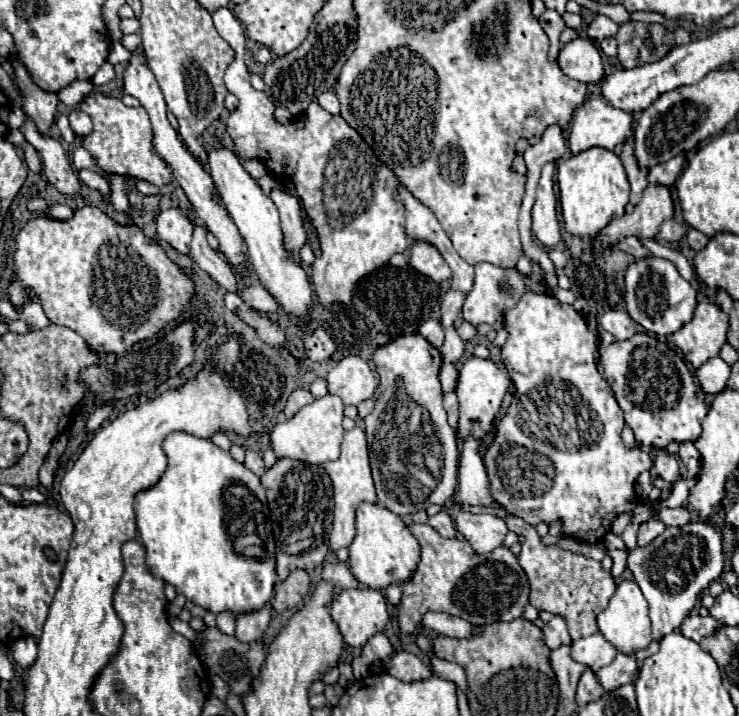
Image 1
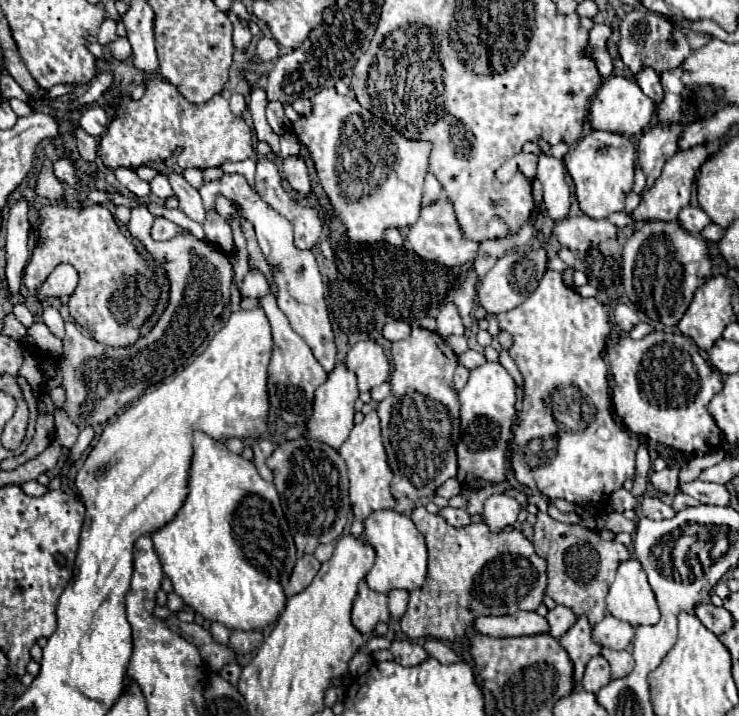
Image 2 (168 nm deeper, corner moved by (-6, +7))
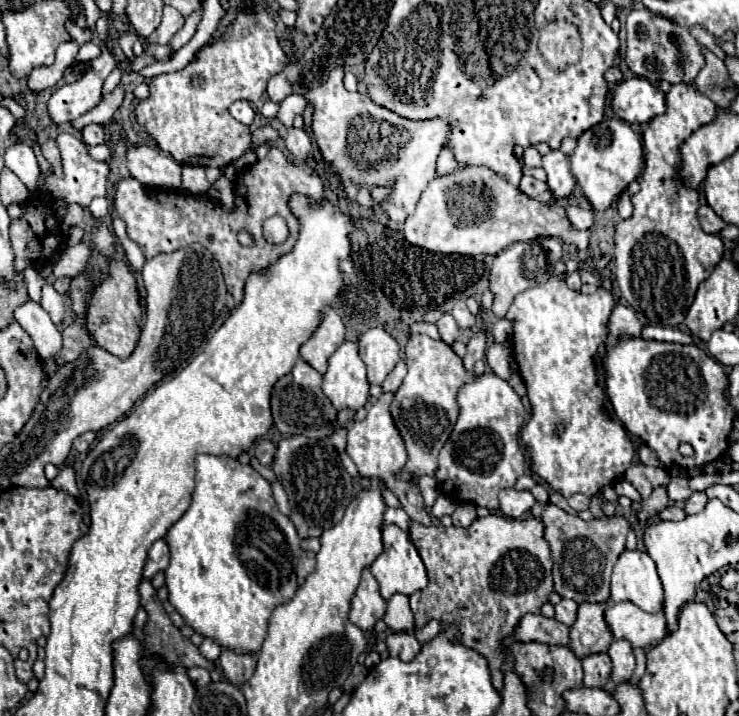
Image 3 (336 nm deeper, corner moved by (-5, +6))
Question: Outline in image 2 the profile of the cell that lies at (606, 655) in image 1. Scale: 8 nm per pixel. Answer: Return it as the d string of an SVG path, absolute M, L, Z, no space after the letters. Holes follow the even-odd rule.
M606 615L598 625L594 625L592 639L608 649L626 649L628 643L634 639L634 627Z

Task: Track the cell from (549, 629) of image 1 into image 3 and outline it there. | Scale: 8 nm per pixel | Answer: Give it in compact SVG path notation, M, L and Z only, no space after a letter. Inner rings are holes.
M561 600L557 606L555 606L555 618L567 626L571 626L577 618L577 602L575 600Z

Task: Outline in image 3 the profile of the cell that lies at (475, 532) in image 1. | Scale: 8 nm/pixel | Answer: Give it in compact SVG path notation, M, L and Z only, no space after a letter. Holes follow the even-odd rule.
M505 488L499 494L501 512L509 518L521 518L525 512L531 510L535 504L535 498L529 490L517 490L517 488Z

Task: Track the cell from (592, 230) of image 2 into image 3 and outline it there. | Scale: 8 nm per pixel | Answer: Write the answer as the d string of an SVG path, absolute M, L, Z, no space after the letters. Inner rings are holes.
M461 166L451 174L437 176L421 194L415 212L403 222L403 236L433 252L467 256L499 254L513 242L537 236L557 236L579 250L589 242L589 230L573 230L561 204L545 204L523 194L487 166Z

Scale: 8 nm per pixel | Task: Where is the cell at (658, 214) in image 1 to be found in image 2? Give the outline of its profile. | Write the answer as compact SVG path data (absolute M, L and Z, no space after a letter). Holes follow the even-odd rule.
M712 141L710 145L698 145L688 151L680 151L674 157L670 157L662 169L662 175L656 179L656 183L642 195L640 205L632 211L632 219L636 223L642 221L674 221L678 217L678 211L688 205L692 195L692 183L700 169L700 165L720 147L720 141Z

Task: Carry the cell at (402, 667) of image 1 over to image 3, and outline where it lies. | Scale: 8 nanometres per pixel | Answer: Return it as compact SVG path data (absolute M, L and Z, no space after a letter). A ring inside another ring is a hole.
M401 632L401 634L389 634L387 636L387 650L391 656L395 658L401 658L403 662L411 662L419 650L421 650L421 644L417 642L417 638L409 632Z

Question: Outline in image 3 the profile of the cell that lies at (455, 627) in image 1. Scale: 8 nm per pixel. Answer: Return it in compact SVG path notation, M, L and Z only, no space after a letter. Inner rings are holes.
M525 614L519 622L519 628L513 632L513 638L519 642L543 642L569 646L569 626L559 620L545 618L541 614Z

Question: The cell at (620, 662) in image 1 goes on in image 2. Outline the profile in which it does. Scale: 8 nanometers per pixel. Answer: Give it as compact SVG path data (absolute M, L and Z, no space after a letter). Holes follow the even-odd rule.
M602 649L602 657L610 663L612 679L626 677L634 669L634 659L630 651L614 651L614 649Z

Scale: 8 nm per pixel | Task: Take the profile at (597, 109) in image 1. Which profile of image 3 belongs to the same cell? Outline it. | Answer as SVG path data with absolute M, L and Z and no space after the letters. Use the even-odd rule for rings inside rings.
M629 78L613 88L611 108L629 124L647 124L665 112L665 94L645 78Z

